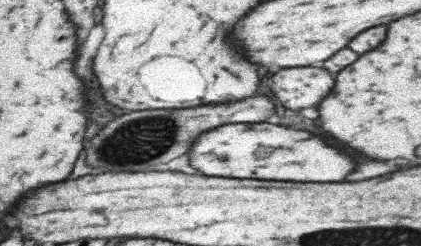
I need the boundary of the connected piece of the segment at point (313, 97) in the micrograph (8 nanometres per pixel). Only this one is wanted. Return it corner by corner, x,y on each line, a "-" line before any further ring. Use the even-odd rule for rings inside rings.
315,67
279,69
271,77
271,91
287,109
317,107
317,103
331,91
333,79
327,71

